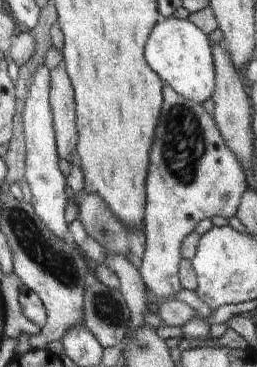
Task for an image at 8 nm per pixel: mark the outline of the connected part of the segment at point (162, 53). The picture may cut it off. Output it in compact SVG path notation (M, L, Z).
M174 16L163 19L154 25L145 46L145 59L148 66L180 96L201 105L213 95L215 87L215 66L211 42L189 20Z

